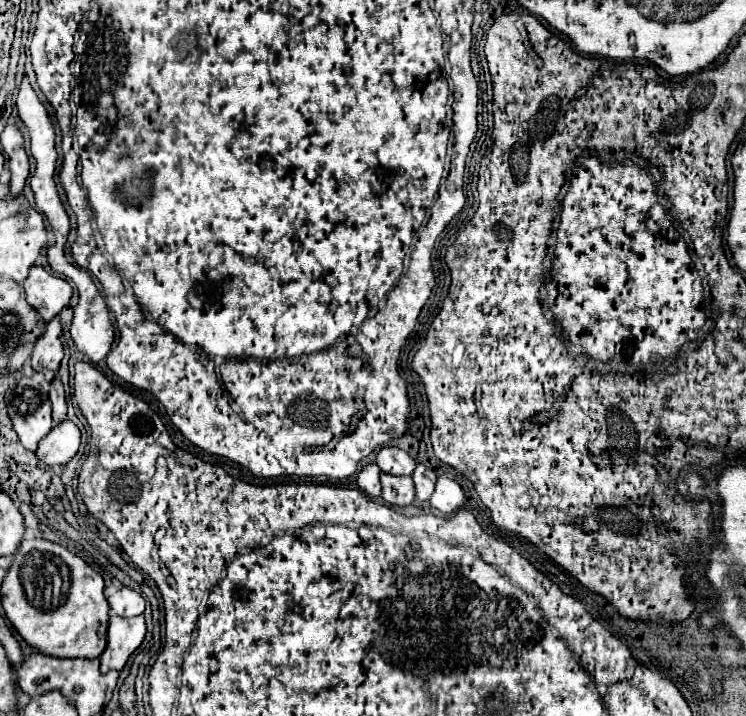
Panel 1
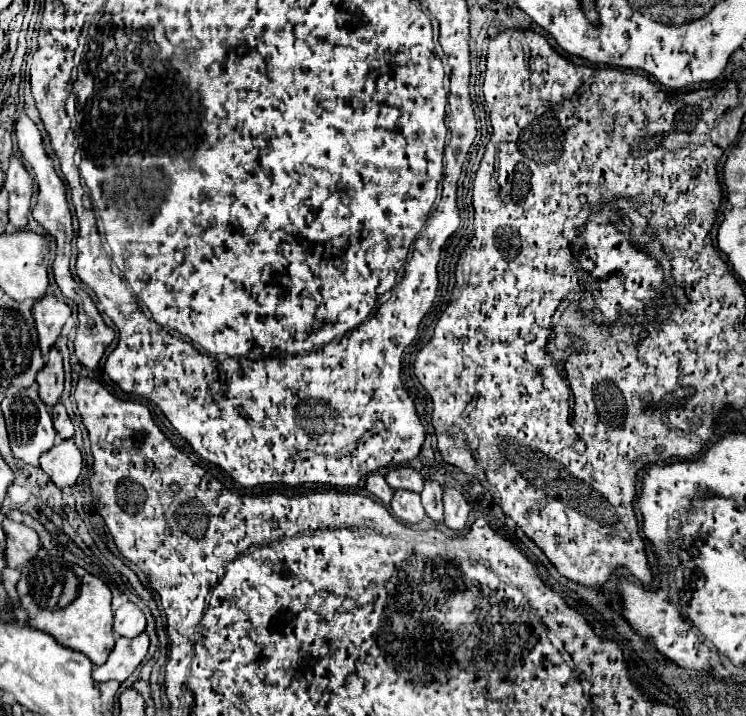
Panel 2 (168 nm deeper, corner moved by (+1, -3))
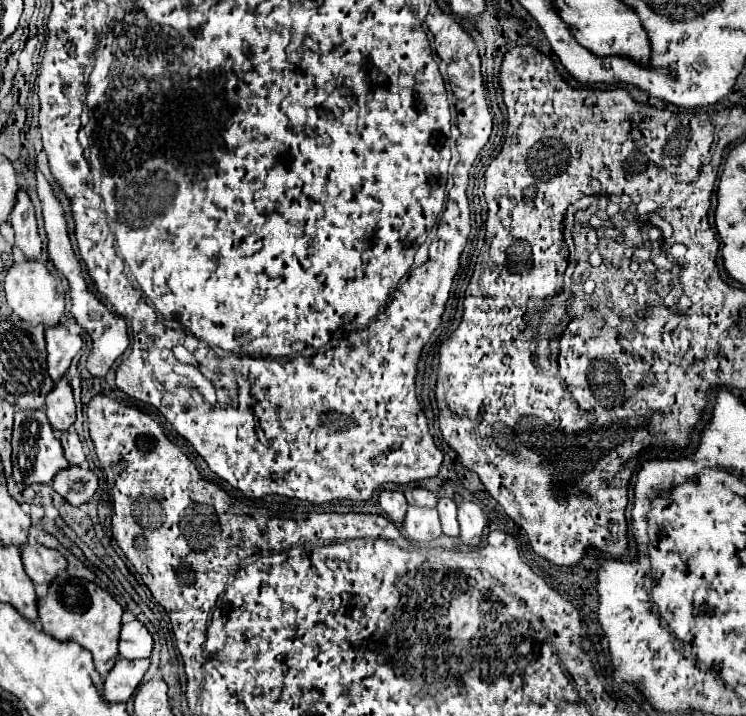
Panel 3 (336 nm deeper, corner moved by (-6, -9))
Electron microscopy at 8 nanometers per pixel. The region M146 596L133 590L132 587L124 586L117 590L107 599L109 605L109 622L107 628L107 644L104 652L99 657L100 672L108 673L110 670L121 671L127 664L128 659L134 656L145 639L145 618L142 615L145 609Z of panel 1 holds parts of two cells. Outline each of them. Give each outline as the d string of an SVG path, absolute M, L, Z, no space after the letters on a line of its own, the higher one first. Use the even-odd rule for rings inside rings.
M128 586L120 588L107 599L110 614L120 617L142 615L145 609L145 600L146 596Z
M109 615L107 644L99 657L100 672L121 671L128 659L134 656L145 639L146 626L143 615L120 617Z

